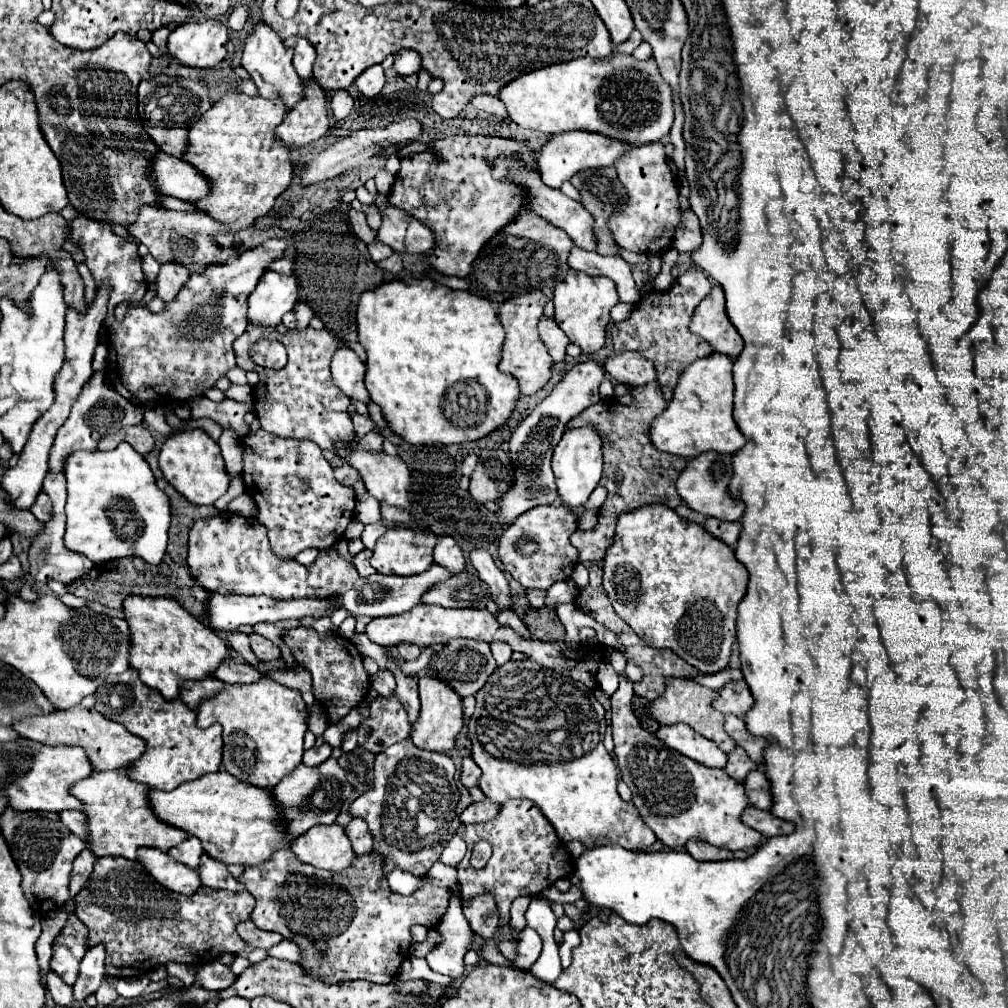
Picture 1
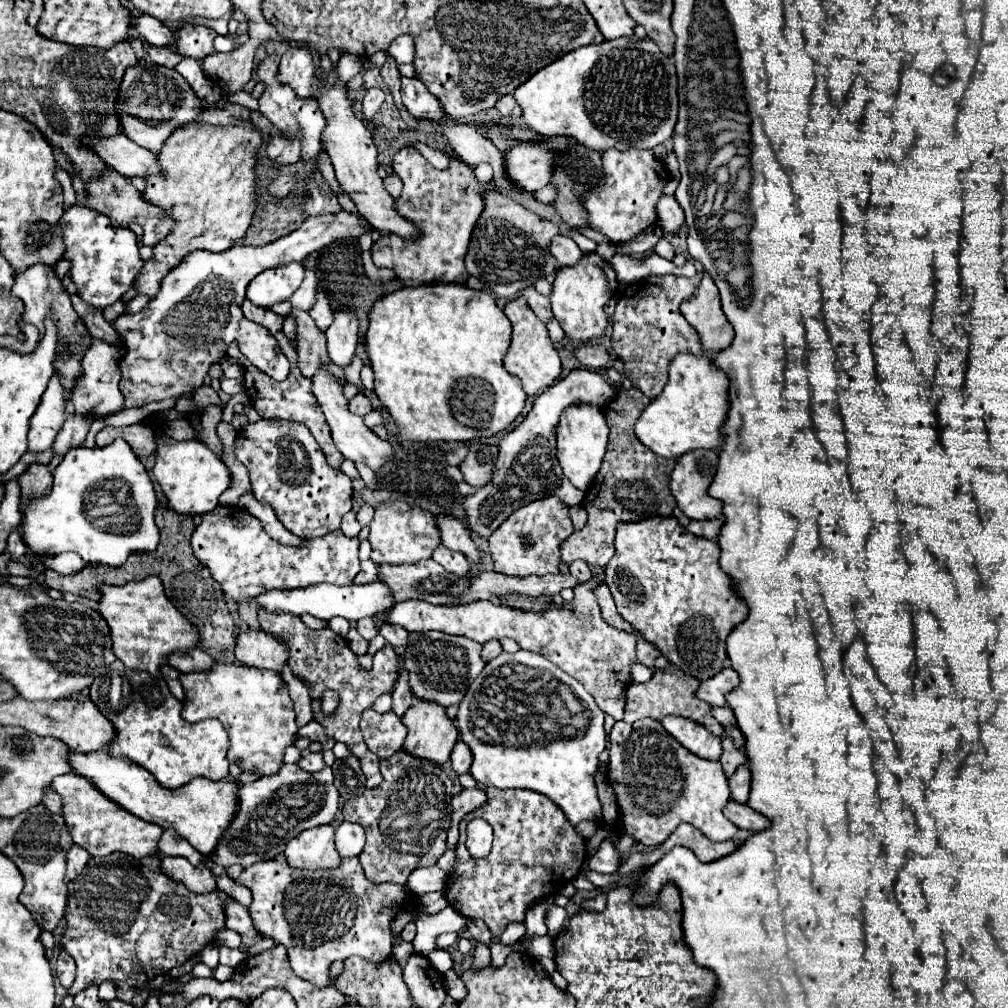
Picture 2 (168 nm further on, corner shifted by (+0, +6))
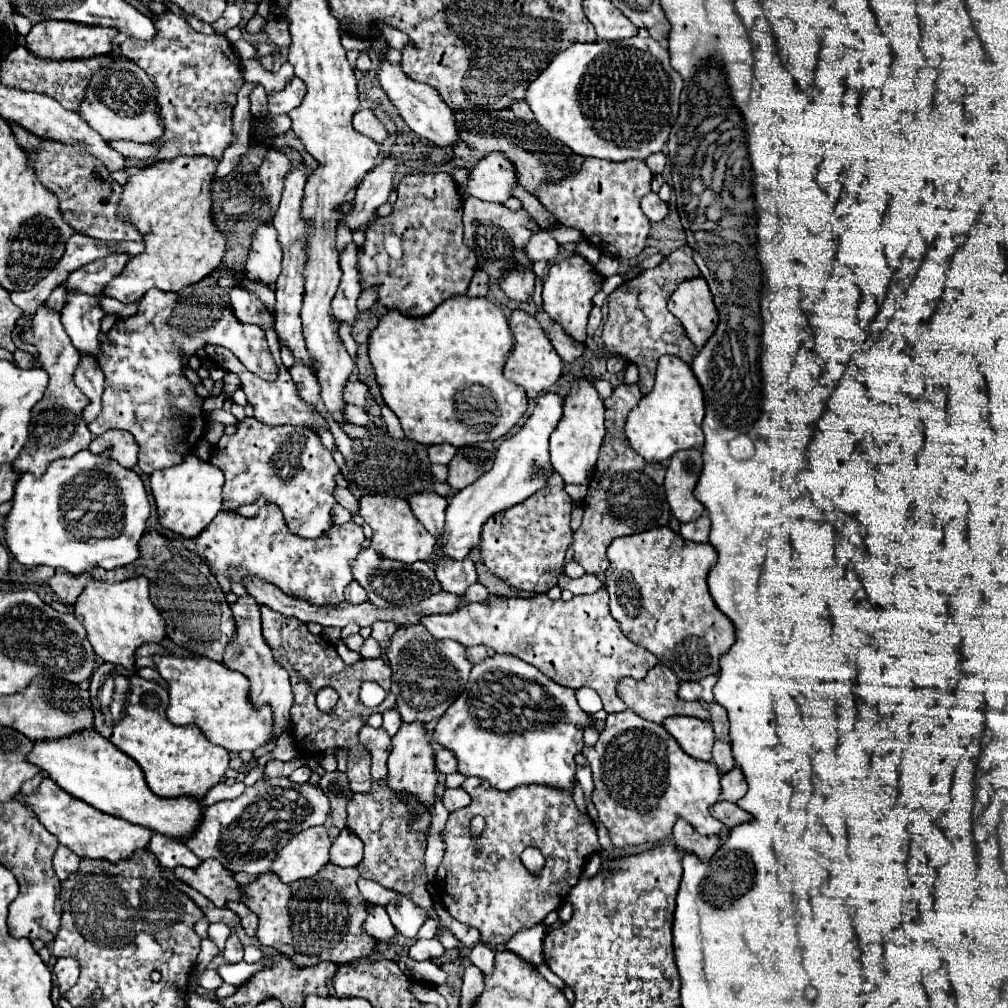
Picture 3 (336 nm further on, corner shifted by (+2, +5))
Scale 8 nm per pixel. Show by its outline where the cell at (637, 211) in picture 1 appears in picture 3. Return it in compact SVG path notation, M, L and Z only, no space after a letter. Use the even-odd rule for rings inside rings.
M585 159L581 171L563 177L561 181L547 181L535 189L539 203L555 215L555 219L565 225L581 231L589 243L593 243L603 255L617 259L633 259L645 249L645 241L651 229L651 221L639 207L639 201L645 193L651 191L653 173L645 161L601 161Z

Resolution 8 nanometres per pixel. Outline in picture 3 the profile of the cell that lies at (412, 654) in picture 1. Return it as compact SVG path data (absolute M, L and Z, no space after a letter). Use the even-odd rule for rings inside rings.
M377 621L373 627L371 627L371 637L379 643L387 643L389 637L393 637L397 625L393 623L385 623L385 621Z

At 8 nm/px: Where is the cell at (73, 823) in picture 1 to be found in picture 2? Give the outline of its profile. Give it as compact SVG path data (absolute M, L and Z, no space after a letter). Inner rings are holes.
M51 790L51 792L47 794L47 800L43 800L43 804L45 804L51 812L55 812L55 814L63 814L63 800L61 800L61 796L59 796L55 790Z

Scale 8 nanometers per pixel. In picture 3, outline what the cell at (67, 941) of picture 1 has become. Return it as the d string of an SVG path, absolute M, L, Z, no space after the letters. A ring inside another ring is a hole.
M61 957L61 959L57 959L53 973L57 975L61 995L65 995L79 979L79 965L77 965L77 961L73 961L73 957Z

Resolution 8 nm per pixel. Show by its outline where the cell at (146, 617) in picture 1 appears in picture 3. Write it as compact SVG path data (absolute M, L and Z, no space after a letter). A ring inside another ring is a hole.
M133 577L113 585L89 581L73 603L73 615L81 617L95 655L105 663L121 665L129 671L135 671L133 653L139 645L161 643L165 639L165 621L161 621L161 615L149 599L147 577Z

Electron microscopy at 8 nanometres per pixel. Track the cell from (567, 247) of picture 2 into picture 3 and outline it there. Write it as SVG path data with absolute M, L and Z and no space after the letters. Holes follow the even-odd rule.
M541 229L539 233L535 233L527 243L525 243L525 255L531 263L535 261L541 261L541 259L547 259L547 261L553 261L559 253L559 243L551 237L549 229Z

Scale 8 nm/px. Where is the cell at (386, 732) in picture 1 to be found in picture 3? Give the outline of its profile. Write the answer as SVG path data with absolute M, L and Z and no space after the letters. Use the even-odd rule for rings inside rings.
M363 727L359 733L359 741L367 747L367 751L373 757L371 763L371 777L375 781L387 777L387 757L391 753L391 737L387 735L385 729L373 729L373 727Z

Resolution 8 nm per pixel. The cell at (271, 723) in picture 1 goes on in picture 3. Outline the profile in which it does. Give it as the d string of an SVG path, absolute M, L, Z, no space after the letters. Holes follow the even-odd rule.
M155 655L153 661L159 675L169 683L167 719L173 725L195 723L213 745L219 745L229 753L255 751L269 741L269 733L273 733L271 709L269 705L261 709L249 705L249 685L241 673L225 669L225 665L209 657Z

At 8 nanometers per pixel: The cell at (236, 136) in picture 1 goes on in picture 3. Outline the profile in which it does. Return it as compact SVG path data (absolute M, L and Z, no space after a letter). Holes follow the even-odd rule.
M177 157L177 161L163 161L161 165L151 165L149 169L135 171L127 185L123 187L121 201L117 207L117 217L131 221L137 231L141 231L145 251L127 261L121 275L115 281L109 281L103 289L107 297L113 297L121 303L139 301L151 287L161 291L181 291L187 285L201 281L211 275L225 253L225 237L217 231L211 219L211 185L213 185L213 169L217 161L209 161L209 157Z

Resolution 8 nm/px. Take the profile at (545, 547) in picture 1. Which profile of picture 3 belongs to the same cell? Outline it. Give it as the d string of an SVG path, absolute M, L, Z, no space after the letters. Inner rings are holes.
M551 473L547 477L547 485L539 489L535 495L531 495L523 503L517 503L501 513L495 513L491 519L485 521L483 531L481 531L481 545L479 545L483 565L515 589L529 591L529 593L547 593L551 587L557 585L557 577L563 573L565 551L573 543L573 537L569 537L573 535L569 527L571 509L573 509L573 499L565 493L565 483L561 475Z

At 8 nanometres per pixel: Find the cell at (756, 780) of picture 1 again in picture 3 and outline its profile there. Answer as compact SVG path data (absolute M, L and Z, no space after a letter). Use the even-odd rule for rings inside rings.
M733 767L731 771L721 775L721 799L737 803L747 791L747 781L739 767Z

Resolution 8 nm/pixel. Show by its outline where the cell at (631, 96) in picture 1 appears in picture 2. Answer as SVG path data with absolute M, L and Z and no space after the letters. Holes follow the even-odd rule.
M623 36L623 38L615 38L611 40L611 50L605 48L605 46L583 46L583 48L577 48L573 52L569 52L567 56L555 60L553 64L541 68L539 72L535 72L527 82L523 82L519 88L515 88L513 92L513 98L517 100L517 104L521 106L523 110L523 120L533 128L537 130L539 134L543 136L573 136L579 144L591 148L591 150L597 150L597 152L605 152L609 148L617 148L617 150L627 150L627 148L655 148L657 144L663 144L665 140L669 140L673 136L673 128L675 128L675 122L677 122L677 76L675 76L675 64L673 64L673 58L667 58L663 56L663 52L655 46L655 42L651 38L635 38L635 36Z

